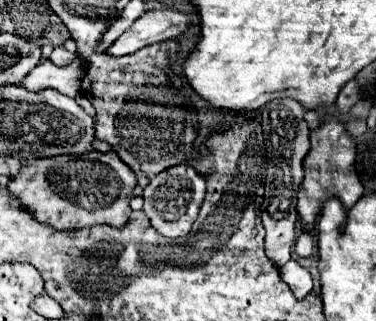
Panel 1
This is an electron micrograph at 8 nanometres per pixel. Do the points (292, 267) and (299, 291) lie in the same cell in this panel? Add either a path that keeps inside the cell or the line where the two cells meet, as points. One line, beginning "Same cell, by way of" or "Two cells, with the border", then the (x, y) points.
Same cell, by way of (298, 282)

